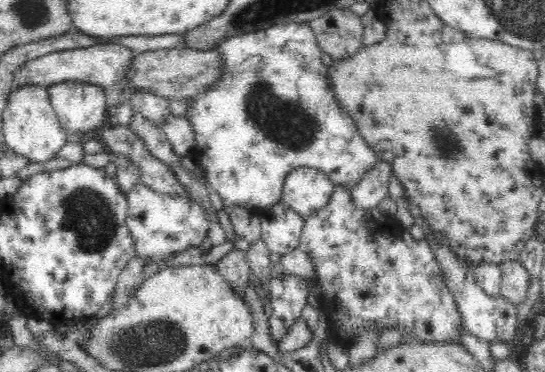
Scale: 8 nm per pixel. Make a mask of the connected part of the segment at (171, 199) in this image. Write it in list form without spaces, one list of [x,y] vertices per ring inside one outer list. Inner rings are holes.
[[[139,183],[134,185],[126,195],[128,217],[126,225],[135,241],[135,255],[150,261],[167,261],[173,254],[184,252],[187,248],[198,247],[205,241],[209,221],[204,208],[188,195],[165,196]]]

